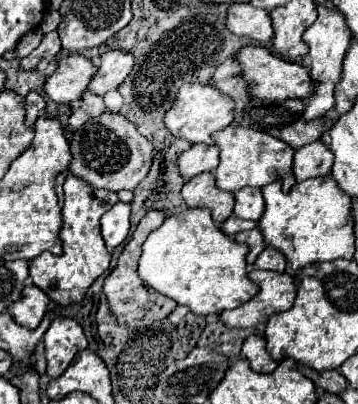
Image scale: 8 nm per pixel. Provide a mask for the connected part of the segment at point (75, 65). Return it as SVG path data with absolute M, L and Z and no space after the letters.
M82 54L60 58L58 70L46 78L44 92L58 104L70 104L72 100L80 100L94 74L96 66Z

